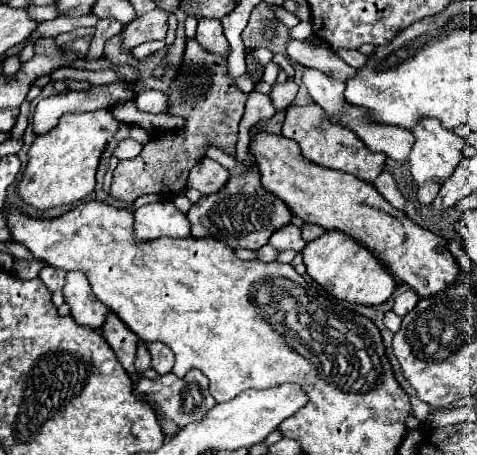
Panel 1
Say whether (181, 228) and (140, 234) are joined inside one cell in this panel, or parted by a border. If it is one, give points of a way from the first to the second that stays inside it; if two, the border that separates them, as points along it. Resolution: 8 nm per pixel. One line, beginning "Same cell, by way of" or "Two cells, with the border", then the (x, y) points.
Same cell, by way of (154, 224), (148, 234)

